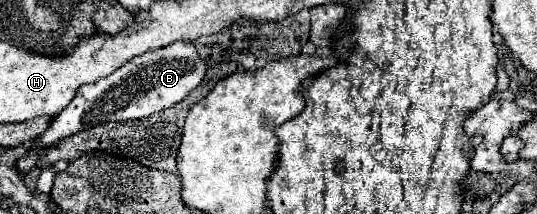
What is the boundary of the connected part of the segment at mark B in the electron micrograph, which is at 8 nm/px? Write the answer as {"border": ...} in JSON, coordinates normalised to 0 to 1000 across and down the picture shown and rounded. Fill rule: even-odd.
{"border":[[[328,192],[313,220],[302,220],[298,238],[276,238],[268,257],[257,257],[242,276],[235,304],[216,322],[209,350],[171,388],[153,397],[134,481],[93,575],[93,593],[67,650],[63,687],[37,734],[37,762],[30,762],[30,790],[37,818],[52,818],[60,790],[71,780],[74,734],[82,706],[112,668],[119,640],[130,640],[145,612],[156,612],[175,584],[190,584],[201,565],[246,565],[246,556],[268,556],[283,528],[294,528],[302,509],[313,509],[328,481],[335,481],[358,416],[372,397],[380,369],[384,304],[372,285],[365,220],[358,201]]]}

